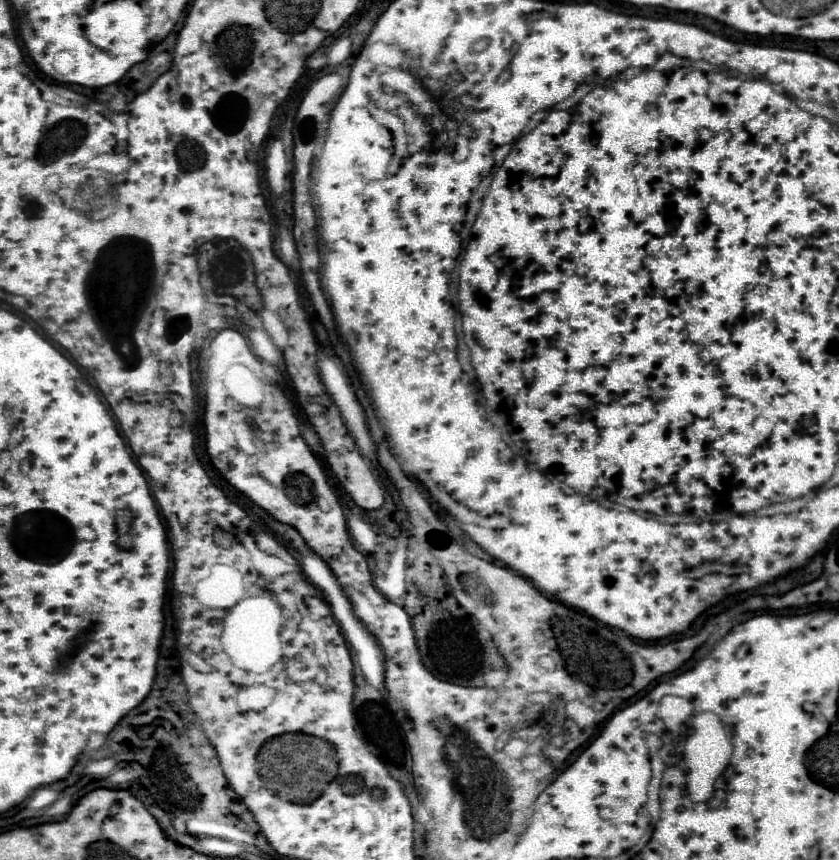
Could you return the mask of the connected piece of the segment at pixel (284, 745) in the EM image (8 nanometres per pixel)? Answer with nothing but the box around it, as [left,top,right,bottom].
[258,734,338,804]

